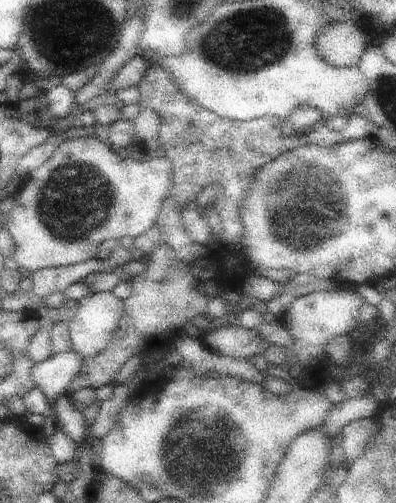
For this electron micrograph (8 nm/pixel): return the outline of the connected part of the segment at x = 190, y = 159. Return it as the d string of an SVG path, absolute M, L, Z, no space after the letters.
M150 66L148 74L138 82L140 92L140 108L152 108L160 118L160 154L164 154L172 164L172 186L164 200L164 206L160 214L154 220L154 226L140 238L134 238L132 244L132 258L134 262L140 260L142 254L152 256L152 252L166 244L172 248L172 252L182 260L182 264L190 266L198 256L204 256L204 250L200 244L196 244L182 226L182 206L188 198L196 198L196 194L206 188L208 184L218 184L222 196L210 202L214 210L220 216L222 222L222 246L228 252L238 252L242 242L242 224L240 224L240 206L244 198L248 196L248 186L256 172L268 164L270 160L278 158L280 154L294 150L294 146L334 146L344 140L376 140L376 126L368 122L362 114L352 114L348 118L348 126L342 132L334 132L326 128L324 124L310 128L308 132L292 132L292 136L282 134L282 118L276 116L260 116L248 122L236 122L228 118L220 118L218 114L206 110L194 98L186 96L182 90L178 90L178 82L174 82L172 74L166 68Z

